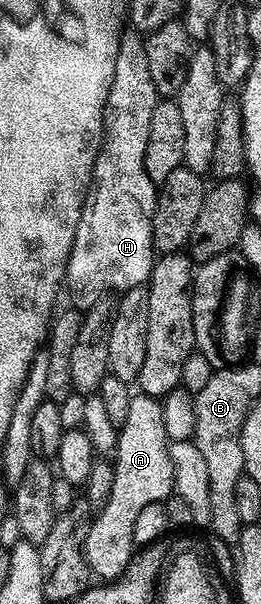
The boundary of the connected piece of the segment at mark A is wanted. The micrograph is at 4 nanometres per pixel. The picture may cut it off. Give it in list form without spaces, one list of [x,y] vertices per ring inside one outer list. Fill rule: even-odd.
[[[143,393],[133,394],[130,401],[130,410],[126,412],[126,421],[118,428],[116,439],[116,459],[114,458],[114,489],[110,489],[110,497],[103,507],[95,512],[90,529],[86,533],[84,542],[84,560],[88,563],[89,572],[96,575],[97,580],[111,581],[117,579],[124,572],[126,565],[134,554],[134,521],[138,512],[146,505],[163,503],[173,494],[174,465],[170,465],[169,441],[166,437],[166,428],[162,422],[162,405],[160,399],[154,395]]]

